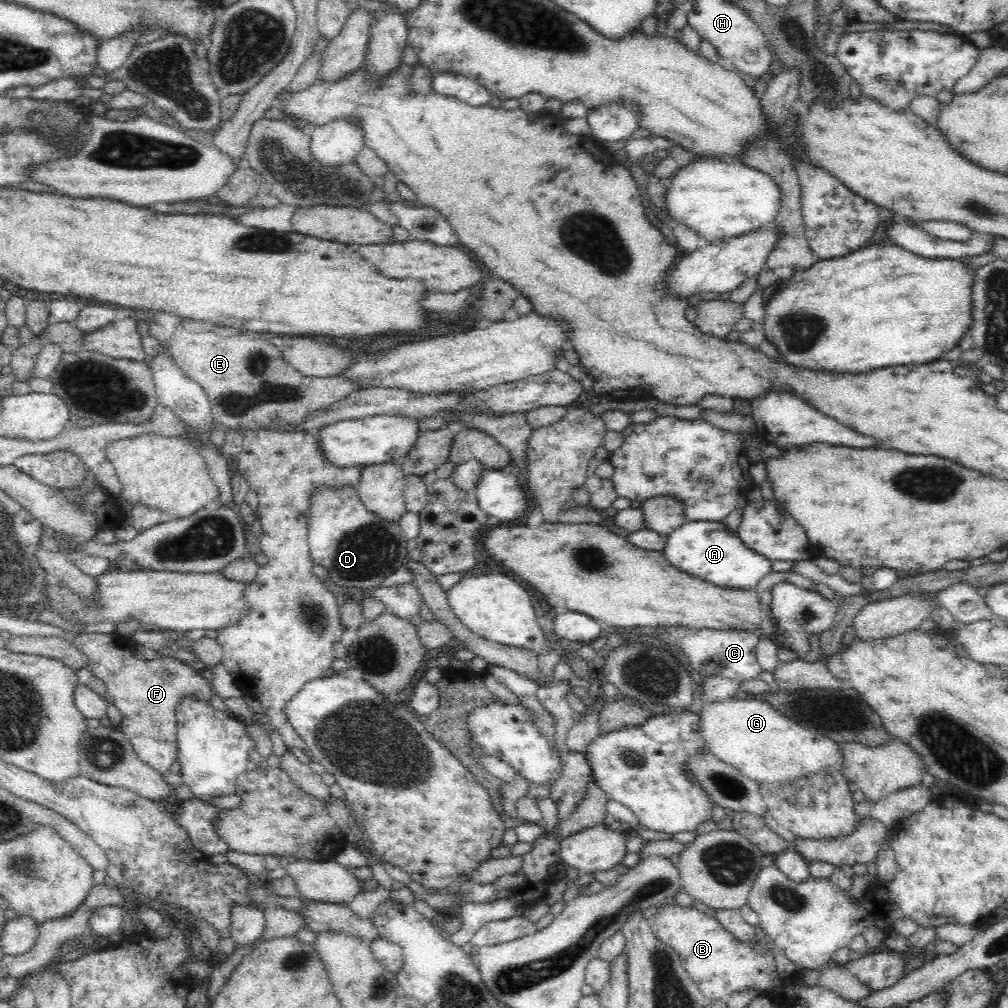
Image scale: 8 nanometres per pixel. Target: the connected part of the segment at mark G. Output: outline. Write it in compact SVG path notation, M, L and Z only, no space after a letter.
M745 696L739 699L729 697L722 702L703 704L699 717L699 733L707 751L758 783L792 783L802 776L810 776L816 772L842 773L844 768L844 753L838 742L828 736L814 736L810 728L790 720L788 716L782 716L765 700Z

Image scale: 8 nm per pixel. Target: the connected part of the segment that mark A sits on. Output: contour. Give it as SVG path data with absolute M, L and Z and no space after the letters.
M685 521L667 538L666 545L660 551L666 561L676 570L690 574L707 584L740 591L752 590L772 571L768 559L744 547L736 531L728 531L721 525L712 526L707 521Z

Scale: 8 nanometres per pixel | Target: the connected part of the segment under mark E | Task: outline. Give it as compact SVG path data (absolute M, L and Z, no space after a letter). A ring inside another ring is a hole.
M177 324L168 340L168 350L176 365L206 393L212 418L217 424L232 428L262 425L264 428L270 423L290 423L295 427L311 412L335 403L349 392L364 389L343 376L302 376L282 360L280 350L250 334L232 338L222 336L224 334L217 332L188 332L182 324Z

